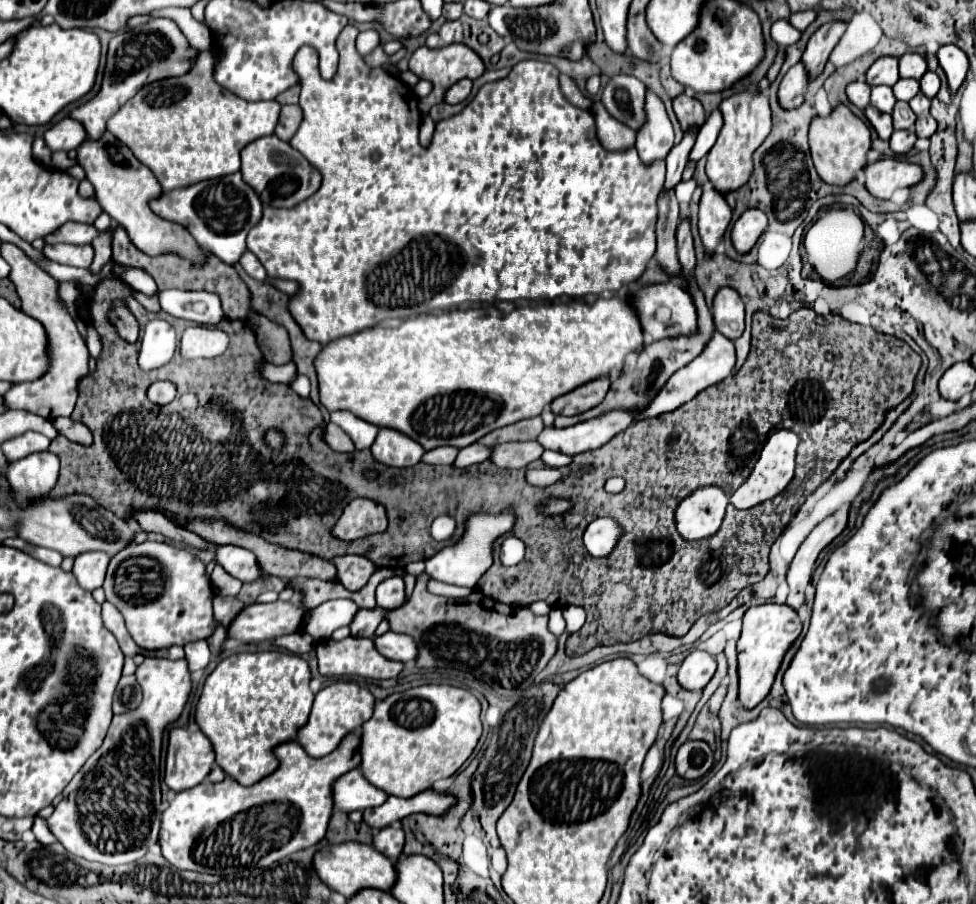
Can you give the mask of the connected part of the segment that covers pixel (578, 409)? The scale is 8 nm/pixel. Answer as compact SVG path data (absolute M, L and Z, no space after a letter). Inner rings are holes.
M608 377L594 379L594 381L574 389L574 391L554 399L550 403L550 409L552 409L554 415L566 415L566 417L580 415L580 413L596 407L598 403L602 403L608 389L610 389L610 379Z

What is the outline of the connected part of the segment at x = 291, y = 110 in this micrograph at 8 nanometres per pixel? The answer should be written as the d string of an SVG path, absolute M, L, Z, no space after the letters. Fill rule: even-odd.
M284 105L282 113L280 113L278 127L276 127L274 133L282 141L290 141L294 137L294 131L300 127L300 121L302 121L302 109L300 109L300 105Z

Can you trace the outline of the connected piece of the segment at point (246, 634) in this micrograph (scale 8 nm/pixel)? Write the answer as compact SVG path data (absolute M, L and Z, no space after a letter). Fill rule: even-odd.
M252 603L246 605L228 625L228 637L242 643L260 643L300 629L304 609L294 603Z

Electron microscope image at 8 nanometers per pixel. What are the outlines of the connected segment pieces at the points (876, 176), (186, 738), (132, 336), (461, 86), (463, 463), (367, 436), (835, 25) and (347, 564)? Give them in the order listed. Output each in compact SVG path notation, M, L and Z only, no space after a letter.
M886 157L864 167L866 189L878 199L890 199L896 189L912 187L922 179L922 169L894 157Z
M182 727L170 729L164 781L172 791L184 791L202 783L212 763L214 751L202 731L192 733Z
M116 303L112 313L110 313L110 321L116 325L118 333L129 343L135 343L139 339L139 324L130 312L122 303Z
M462 79L462 81L454 83L454 85L448 89L444 101L446 101L446 103L462 103L462 101L470 95L470 91L472 91L472 81L470 81L470 79Z
M472 443L470 447L464 447L460 449L456 461L452 463L454 467L468 467L468 465L474 465L474 463L482 463L486 461L490 455L490 447L484 447L484 445L478 445L478 443Z
M334 411L334 413L330 413L330 421L336 423L340 429L344 429L352 437L356 449L368 449L374 443L376 433L380 429L378 425L362 421L360 417L356 417L350 411Z
M832 21L832 23L826 23L822 25L808 41L806 49L804 49L804 55L802 55L802 63L806 67L806 73L808 73L808 79L812 81L816 75L822 73L826 61L828 61L828 55L830 51L834 49L834 45L840 41L842 33L846 29L846 23L838 23L838 21Z
M358 555L334 557L334 565L338 569L338 581L350 591L362 589L368 583L368 579L378 571L370 559Z

